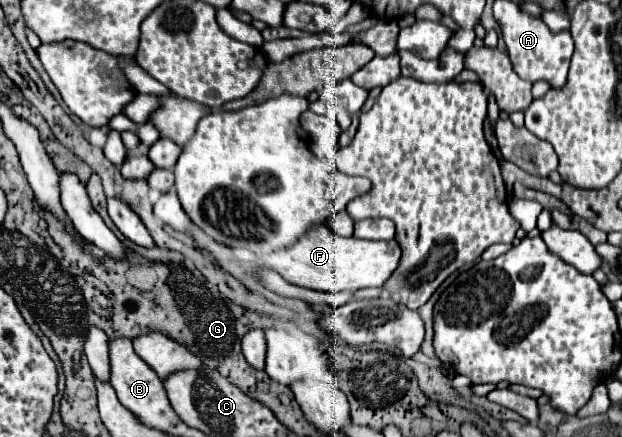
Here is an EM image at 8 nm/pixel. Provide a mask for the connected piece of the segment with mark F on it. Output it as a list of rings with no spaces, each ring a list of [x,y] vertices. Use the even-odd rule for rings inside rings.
[[[313,227],[295,247],[277,251],[267,257],[271,269],[275,269],[285,281],[307,287],[313,291],[357,291],[367,287],[383,287],[395,273],[401,261],[401,247],[391,241],[367,241],[357,237],[339,237],[329,227]]]

